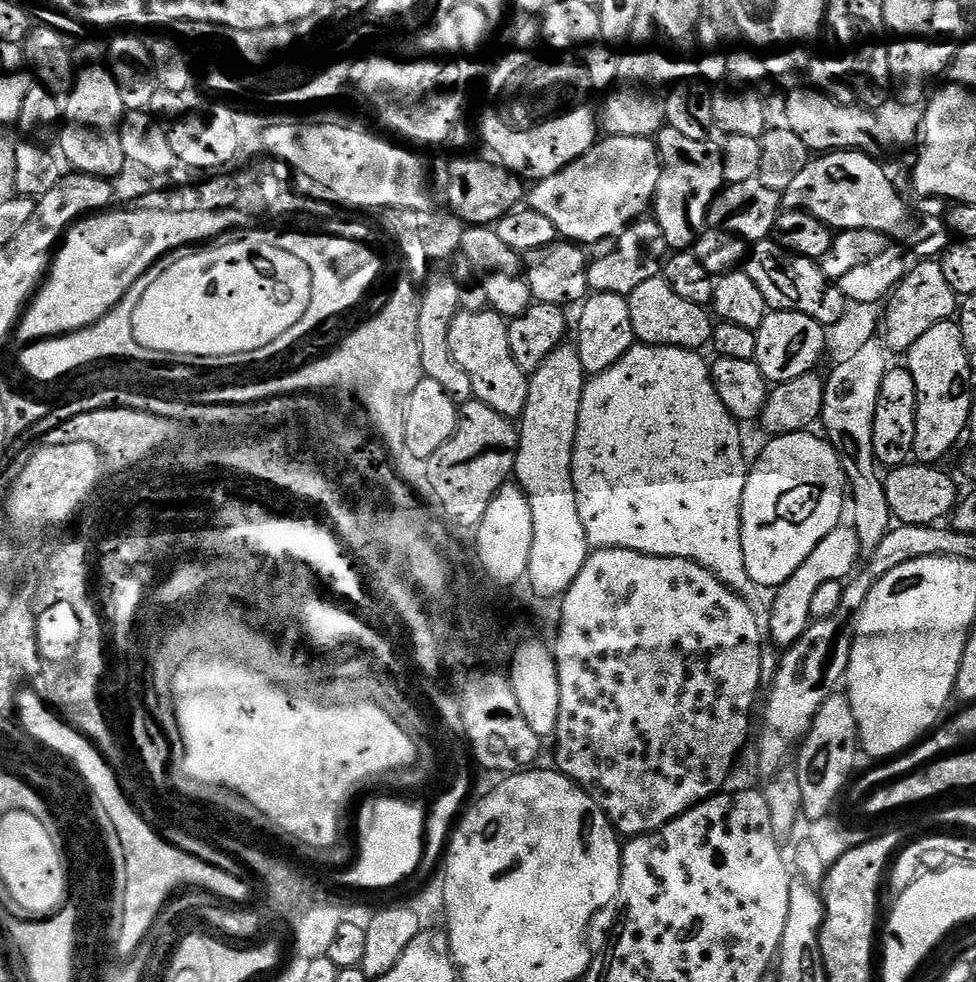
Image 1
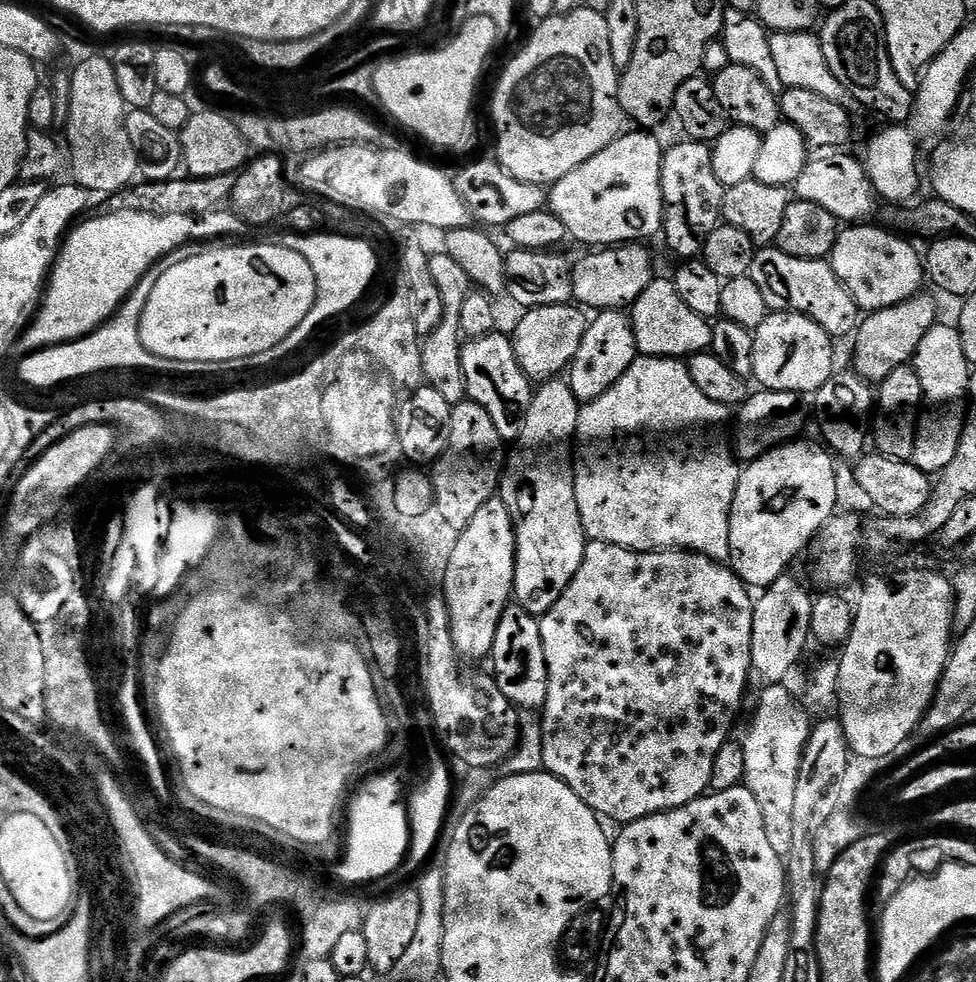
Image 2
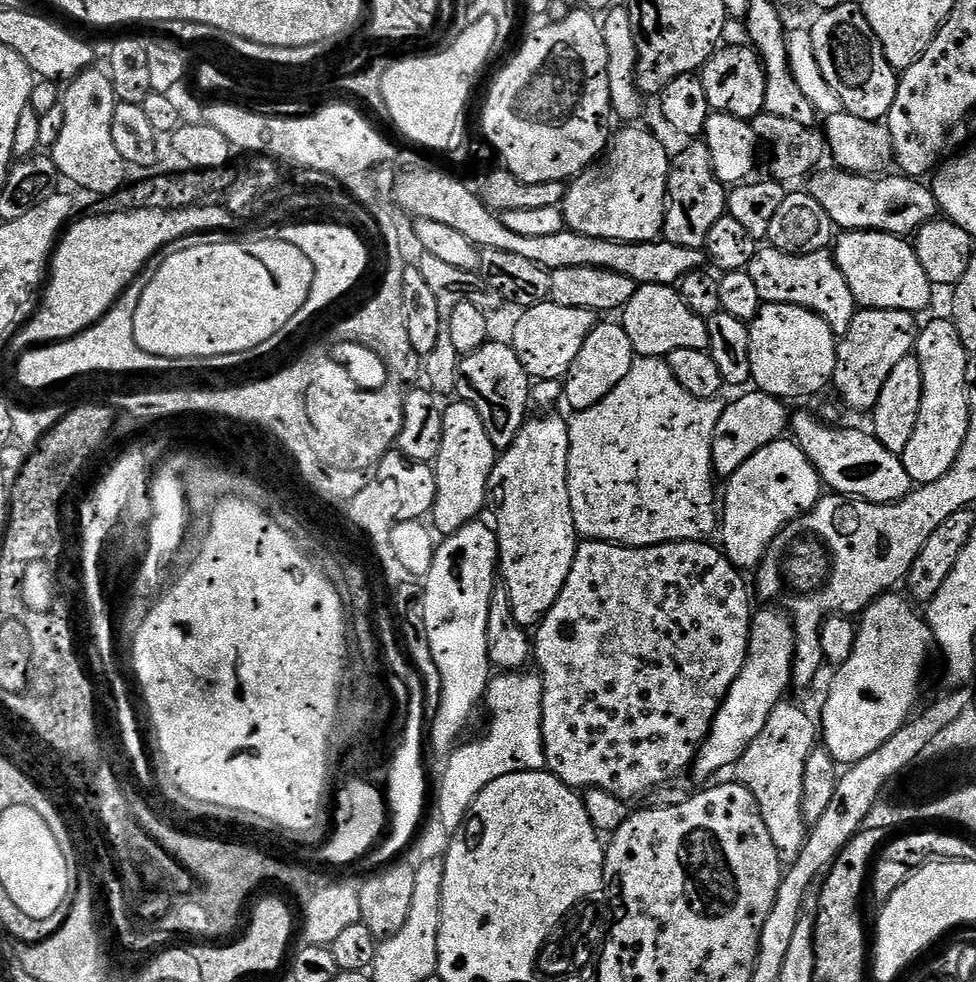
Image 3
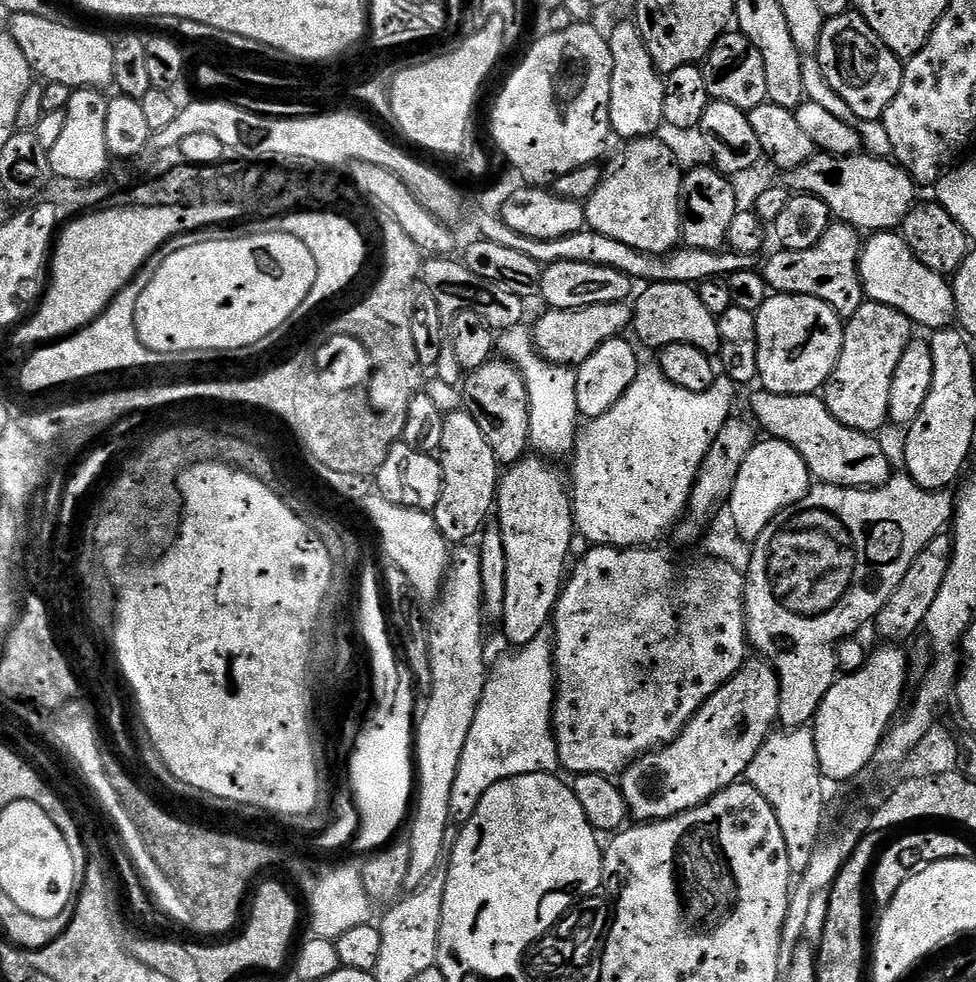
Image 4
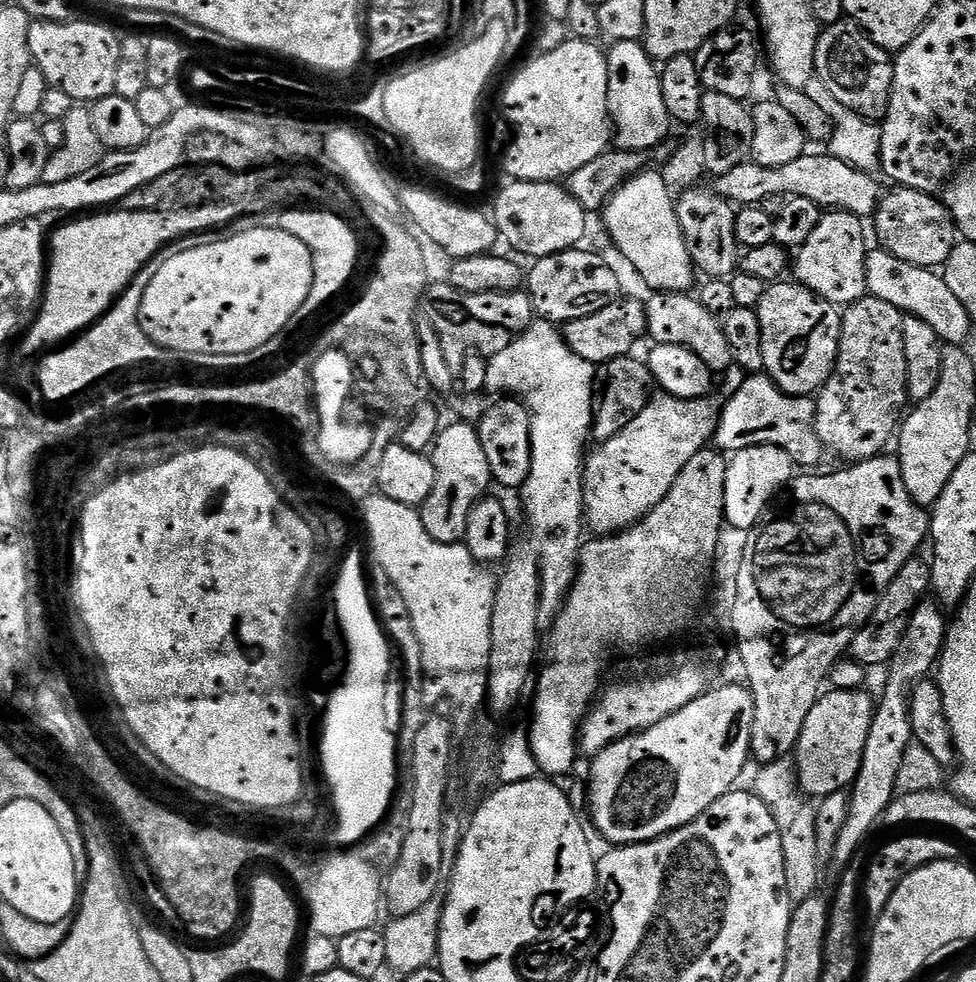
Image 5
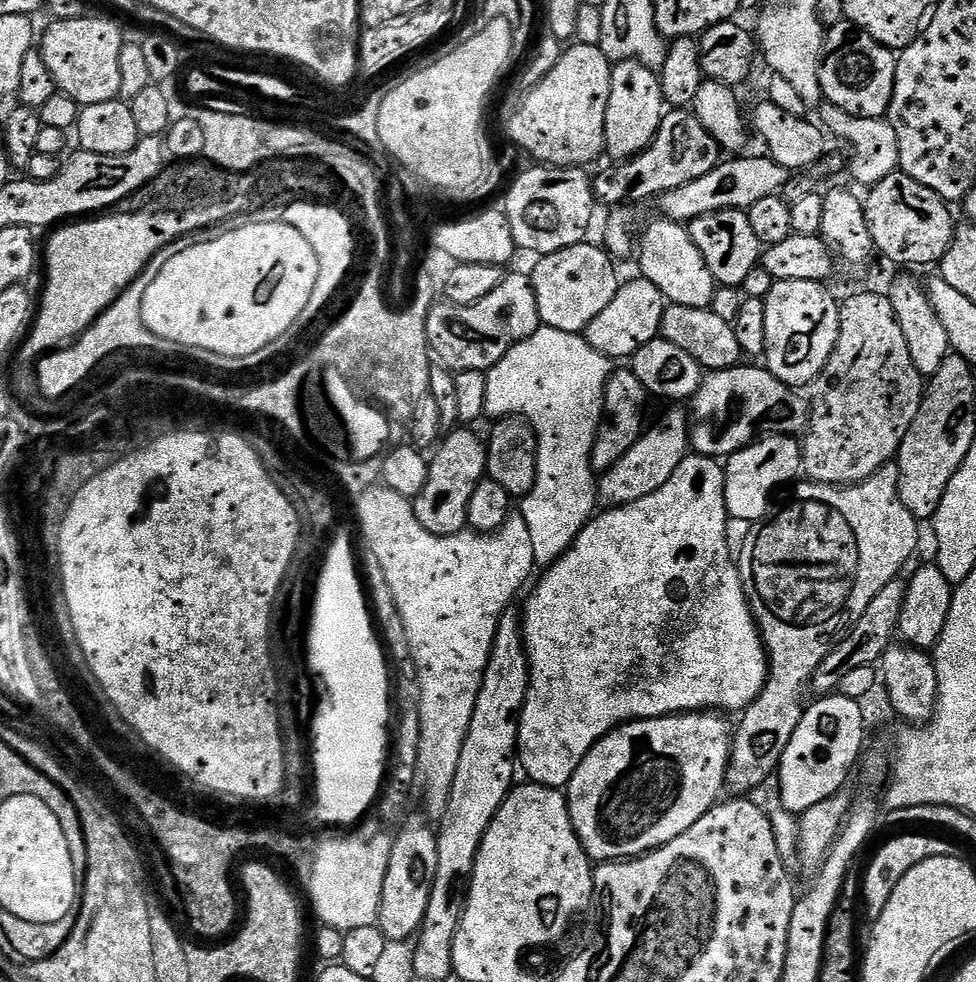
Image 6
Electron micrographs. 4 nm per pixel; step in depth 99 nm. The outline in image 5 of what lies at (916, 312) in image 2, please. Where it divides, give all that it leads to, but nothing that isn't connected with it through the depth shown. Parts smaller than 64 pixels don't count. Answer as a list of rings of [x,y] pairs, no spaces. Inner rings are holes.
[[[871,294],[864,296],[860,300],[855,300],[853,304],[847,305],[843,309],[842,319],[840,321],[840,352],[836,355],[836,366],[832,370],[831,378],[824,383],[818,395],[815,397],[816,405],[816,433],[820,436],[821,445],[825,449],[828,448],[836,456],[841,456],[844,462],[859,462],[868,460],[871,456],[881,455],[885,451],[884,448],[888,444],[888,439],[895,437],[898,432],[898,425],[901,423],[902,417],[905,415],[906,409],[909,407],[908,399],[908,371],[906,370],[906,354],[904,353],[904,321],[905,313],[901,312],[890,302],[882,302],[877,296]]]

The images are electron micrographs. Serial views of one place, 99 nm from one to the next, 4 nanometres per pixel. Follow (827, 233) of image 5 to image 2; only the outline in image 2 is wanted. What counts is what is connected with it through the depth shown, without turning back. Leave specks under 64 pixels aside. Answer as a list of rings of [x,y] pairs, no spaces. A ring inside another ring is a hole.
[[[764,246],[757,251],[750,275],[754,286],[762,290],[762,298],[766,298],[769,309],[791,309],[803,316],[809,316],[833,338],[851,337],[860,327],[862,310],[858,302],[854,302],[850,290],[846,290],[846,286],[840,281],[827,259],[794,258],[783,252],[781,248]]]

